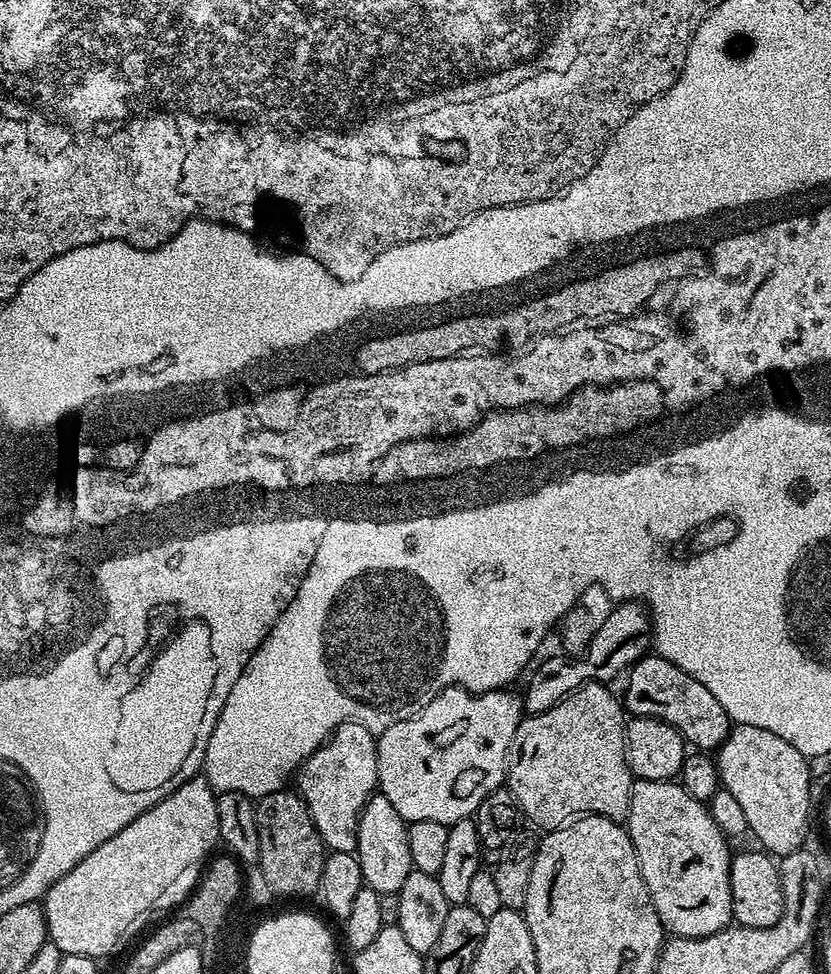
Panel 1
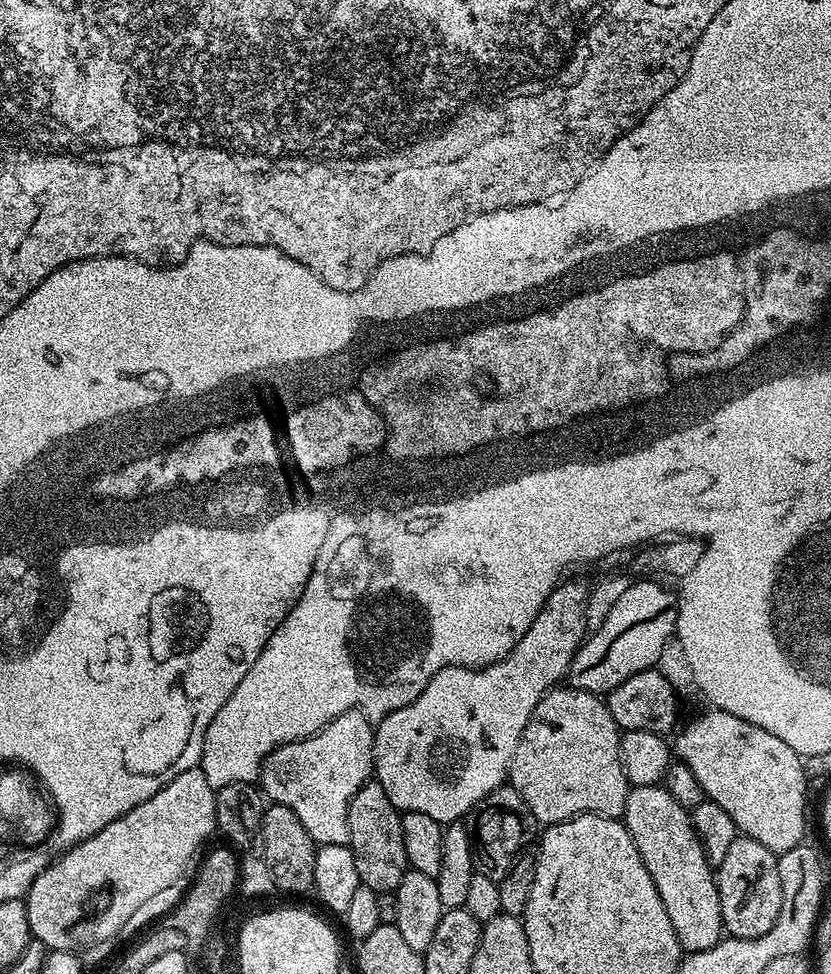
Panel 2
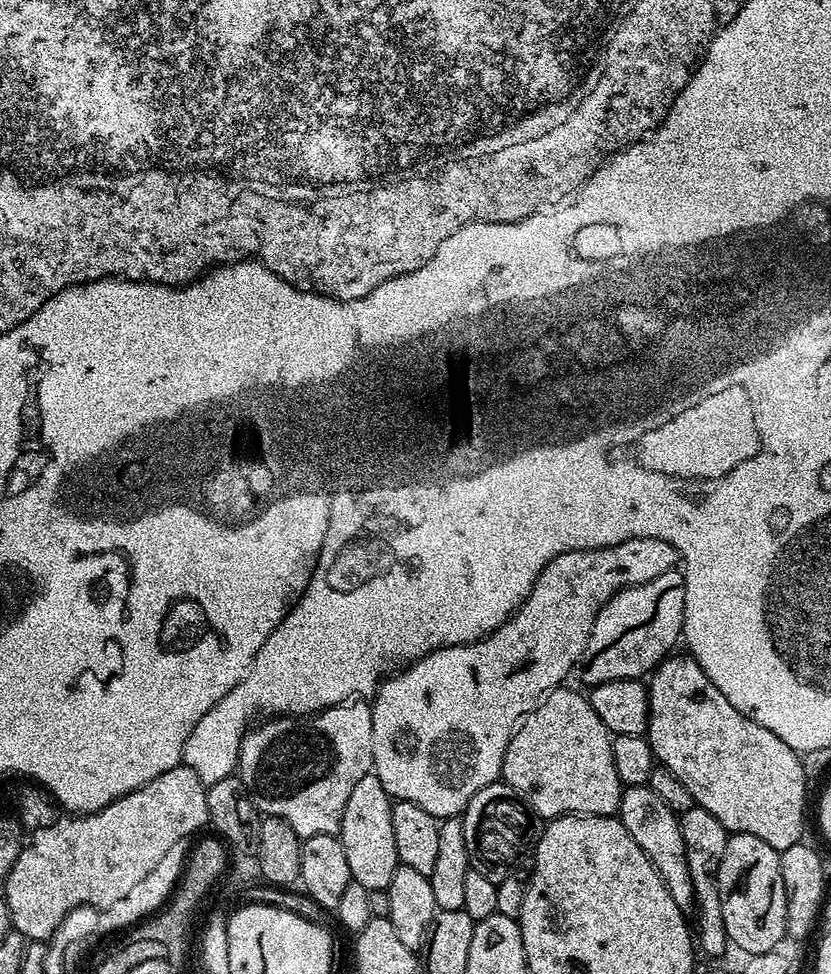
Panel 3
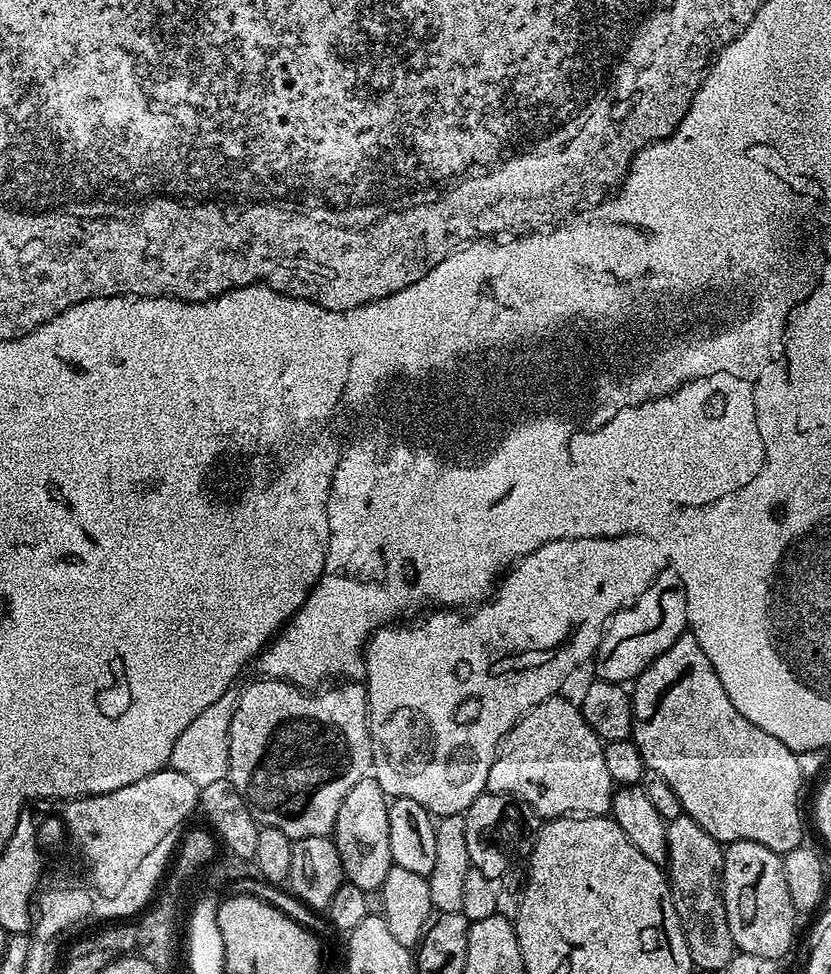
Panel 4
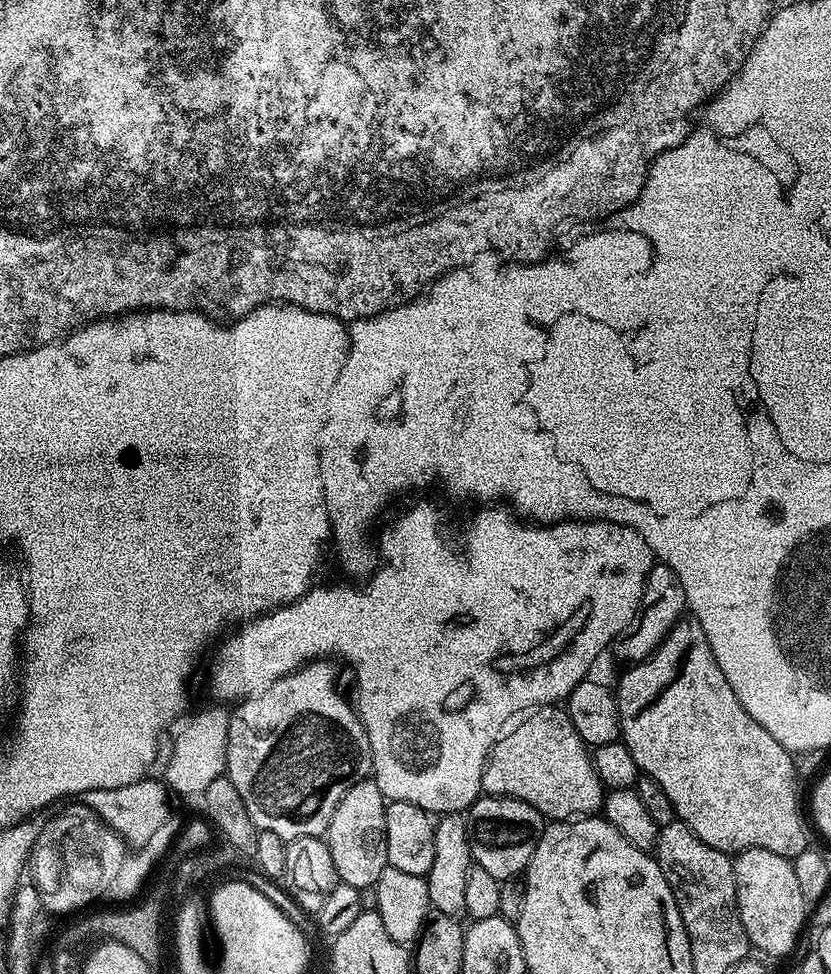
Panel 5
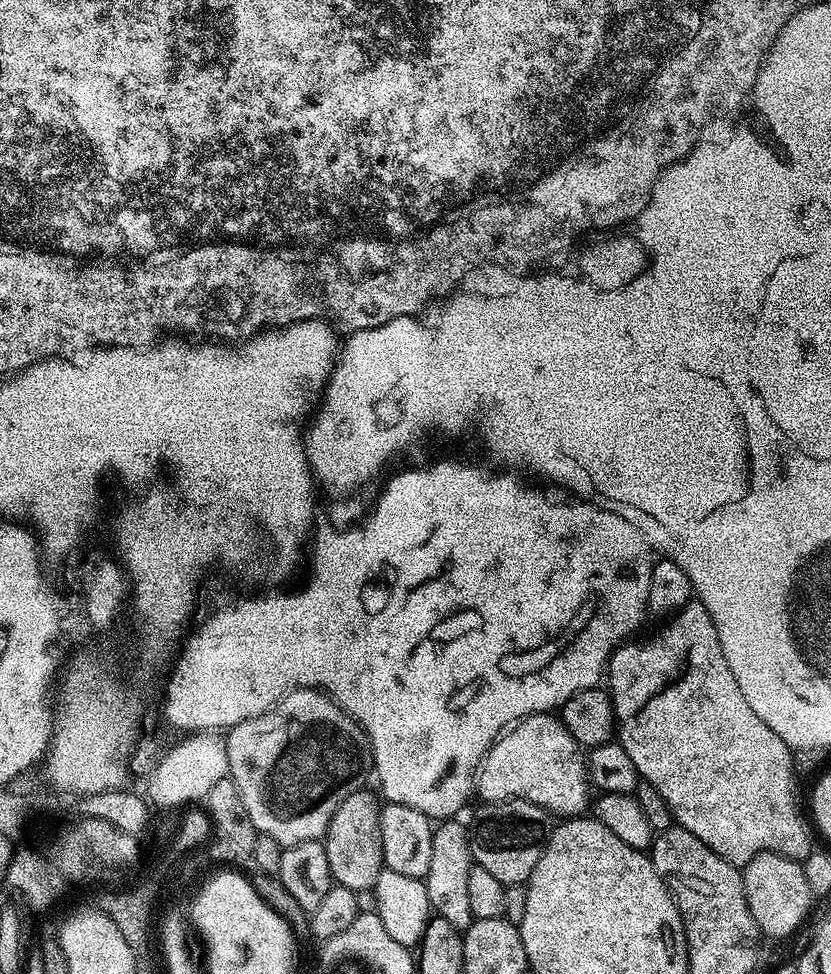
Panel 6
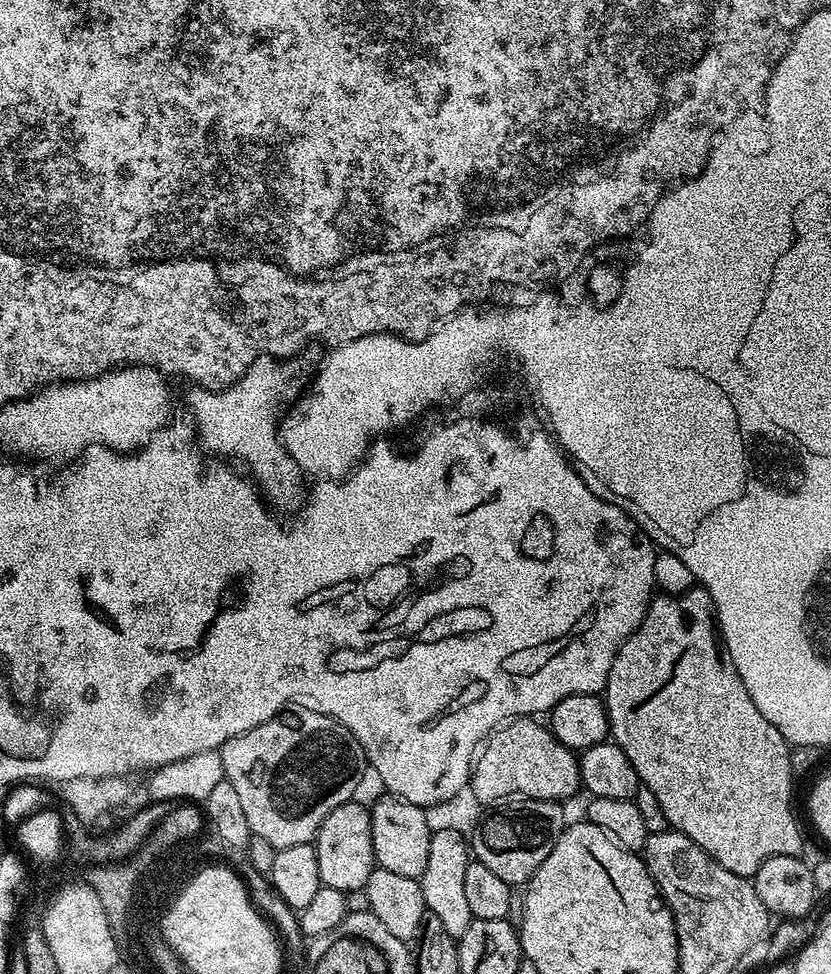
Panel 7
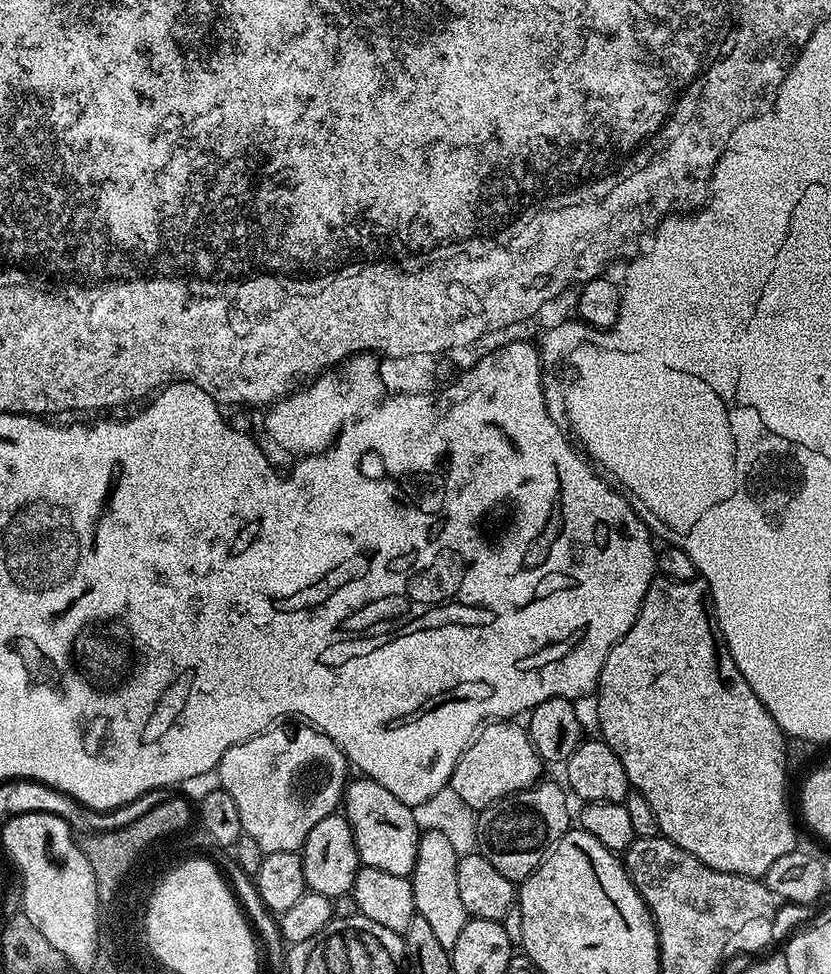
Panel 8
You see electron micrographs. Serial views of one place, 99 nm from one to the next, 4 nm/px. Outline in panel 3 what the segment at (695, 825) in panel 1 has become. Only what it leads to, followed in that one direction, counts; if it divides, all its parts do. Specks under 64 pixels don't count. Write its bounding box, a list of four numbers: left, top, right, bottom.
[618,784,696,909]

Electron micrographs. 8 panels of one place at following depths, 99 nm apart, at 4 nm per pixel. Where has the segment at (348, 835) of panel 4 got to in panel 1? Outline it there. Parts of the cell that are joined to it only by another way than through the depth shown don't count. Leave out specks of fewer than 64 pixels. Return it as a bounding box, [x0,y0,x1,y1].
[354,794,414,894]

